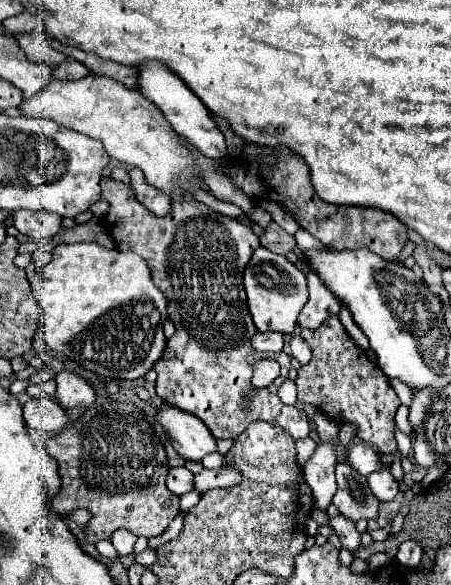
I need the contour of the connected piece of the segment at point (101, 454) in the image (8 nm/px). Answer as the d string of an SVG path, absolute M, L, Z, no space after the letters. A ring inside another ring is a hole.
M103 402L99 406L91 406L85 414L69 428L61 430L57 436L45 442L49 454L59 464L61 490L53 498L53 510L59 516L67 516L77 508L87 508L91 512L91 520L85 526L85 534L89 542L99 542L111 538L111 534L119 528L131 530L135 536L161 536L169 522L181 512L179 498L169 492L165 486L167 476L167 458L165 448L155 436L151 424L143 418L141 408L125 402Z

